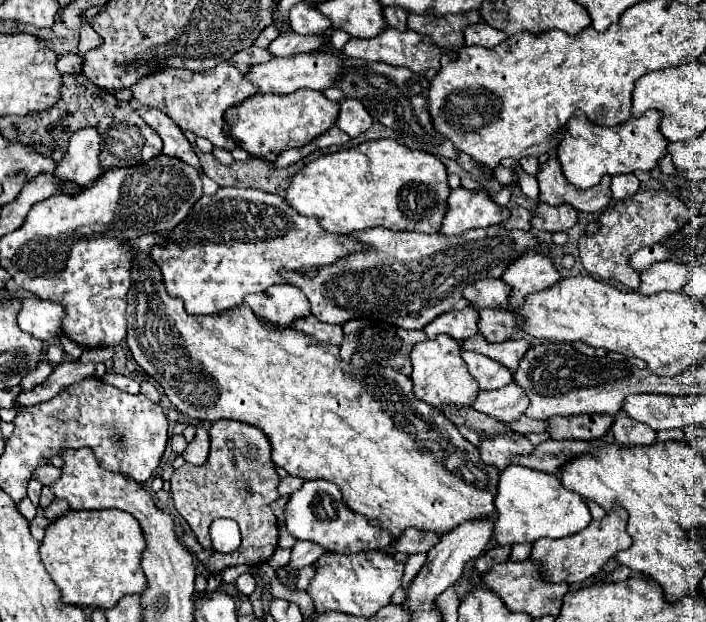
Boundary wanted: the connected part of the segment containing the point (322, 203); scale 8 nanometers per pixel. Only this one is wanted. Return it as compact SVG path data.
M382 138L320 156L306 164L296 172L286 190L286 200L300 214L318 218L322 228L332 234L348 236L374 226L436 234L448 212L446 200L450 192L446 166L436 156Z

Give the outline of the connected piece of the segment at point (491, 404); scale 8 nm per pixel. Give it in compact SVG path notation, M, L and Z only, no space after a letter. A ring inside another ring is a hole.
M516 382L506 384L498 390L480 390L478 398L474 402L474 410L484 412L488 416L498 416L498 420L510 420L516 422L526 408L530 406L530 400L522 386Z

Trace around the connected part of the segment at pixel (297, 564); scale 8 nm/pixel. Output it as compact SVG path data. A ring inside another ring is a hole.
M296 542L296 546L292 548L292 558L290 558L290 566L294 570L300 570L304 566L310 566L318 560L318 556L324 554L324 548L318 548L318 544L310 544L310 542Z

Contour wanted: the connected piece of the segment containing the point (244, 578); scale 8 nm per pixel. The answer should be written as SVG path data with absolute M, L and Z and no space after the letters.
M242 574L236 580L236 590L244 596L250 596L256 590L256 580L252 578L252 574Z

